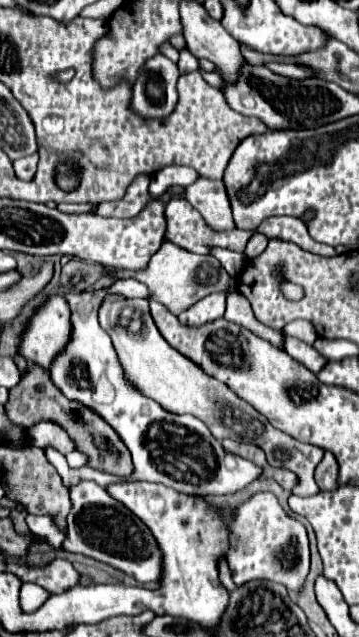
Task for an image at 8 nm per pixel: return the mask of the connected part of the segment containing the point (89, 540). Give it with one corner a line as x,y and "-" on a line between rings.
81,480
69,490
73,508
67,516
69,526
65,532
67,538
63,542
63,548
105,562
133,576
137,582
157,582
161,576
161,556
147,526
93,480

